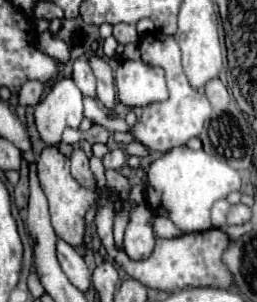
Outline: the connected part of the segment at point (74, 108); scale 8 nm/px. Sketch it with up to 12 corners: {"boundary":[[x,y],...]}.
{"boundary":[[71,77],[53,81],[35,105],[47,145],[83,121],[83,95]]}

